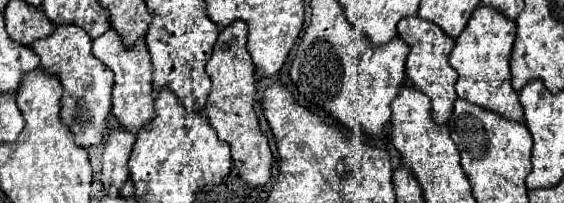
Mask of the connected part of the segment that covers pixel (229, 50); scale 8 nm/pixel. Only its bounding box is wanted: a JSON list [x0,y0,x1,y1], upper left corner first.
[207,20,273,186]

